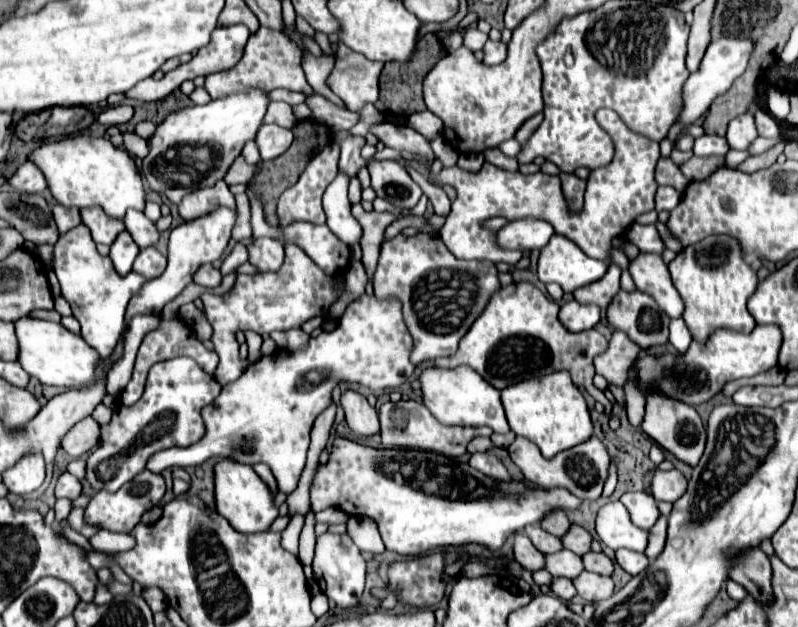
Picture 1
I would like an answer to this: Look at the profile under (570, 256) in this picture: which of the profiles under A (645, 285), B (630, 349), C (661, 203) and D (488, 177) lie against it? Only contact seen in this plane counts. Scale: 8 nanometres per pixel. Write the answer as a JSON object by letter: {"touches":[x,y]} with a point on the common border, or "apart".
{"A":"apart","B":"apart","C":"apart","D":{"touches":[581,248]}}

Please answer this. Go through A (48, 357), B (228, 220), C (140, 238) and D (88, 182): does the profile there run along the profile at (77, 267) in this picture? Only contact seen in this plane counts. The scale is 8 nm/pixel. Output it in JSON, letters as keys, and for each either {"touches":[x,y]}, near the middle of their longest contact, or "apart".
{"A":{"touches":[90,345]},"B":{"touches":[131,300]},"C":"apart","D":"apart"}

